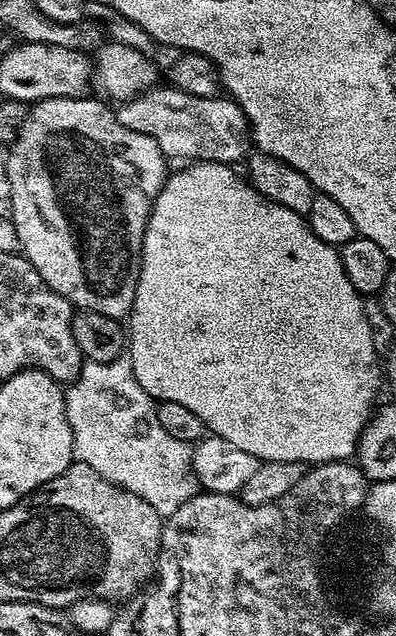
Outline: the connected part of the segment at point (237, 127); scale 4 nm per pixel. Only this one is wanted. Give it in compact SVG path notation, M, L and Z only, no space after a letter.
M155 86L130 100L121 101L116 111L123 126L148 134L167 158L179 156L182 162L211 160L234 166L237 160L238 163L245 161L252 148L250 124L244 110L240 110L236 101L221 95L196 98L178 88Z

